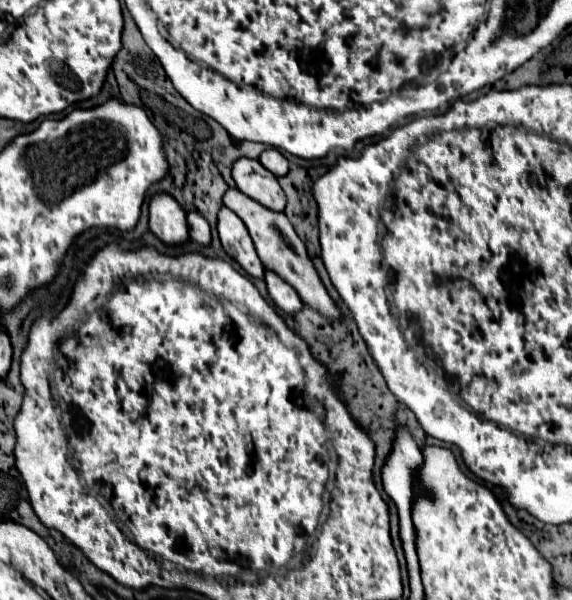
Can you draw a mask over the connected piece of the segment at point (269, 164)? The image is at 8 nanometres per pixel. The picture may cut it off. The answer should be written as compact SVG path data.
M267 148L265 152L261 152L259 162L261 162L269 172L273 172L275 176L285 176L287 170L289 170L285 156L283 156L279 150L275 150L275 148Z

